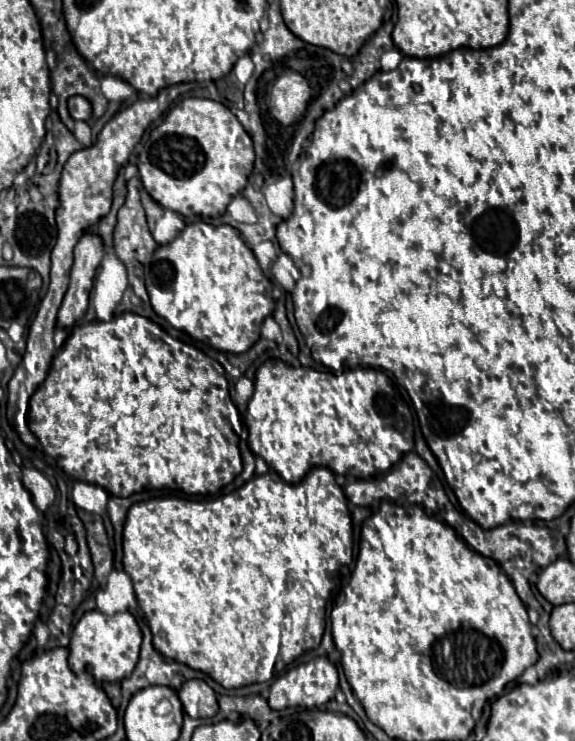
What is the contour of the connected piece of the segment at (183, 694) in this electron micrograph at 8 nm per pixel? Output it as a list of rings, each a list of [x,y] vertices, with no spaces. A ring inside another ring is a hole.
[[[190,679],[182,689],[178,691],[178,697],[182,701],[184,711],[193,718],[213,717],[218,711],[216,695],[210,687],[206,687],[200,679]]]

